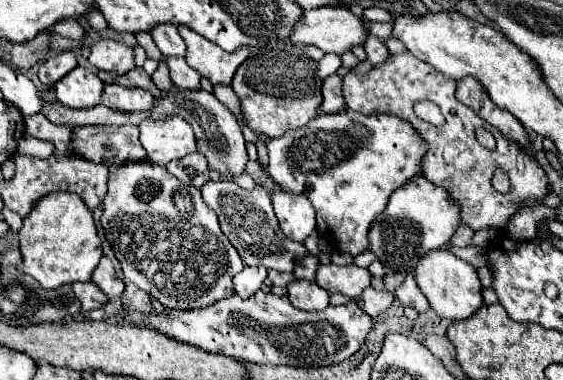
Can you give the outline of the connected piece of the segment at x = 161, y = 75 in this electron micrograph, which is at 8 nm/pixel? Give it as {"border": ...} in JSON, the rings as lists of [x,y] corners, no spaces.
{"border":[[[165,59],[159,61],[159,67],[157,67],[157,71],[153,73],[153,81],[155,81],[155,85],[157,85],[161,91],[165,91],[165,93],[173,89],[173,81],[171,81],[171,77],[169,77],[169,67],[167,67]]]}

